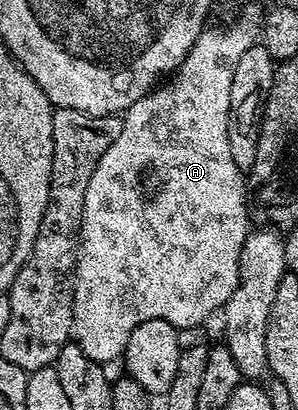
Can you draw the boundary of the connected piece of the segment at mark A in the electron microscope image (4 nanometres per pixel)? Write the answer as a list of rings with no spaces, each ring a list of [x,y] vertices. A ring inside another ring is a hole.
[[[256,18],[254,20],[241,19],[238,21],[238,23],[231,24],[230,27],[226,29],[226,31],[212,31],[212,29],[206,29],[202,31],[199,38],[194,41],[193,47],[189,50],[189,55],[185,59],[184,63],[182,63],[181,66],[177,68],[175,72],[175,78],[172,81],[169,81],[174,81],[174,83],[166,82],[164,85],[158,86],[152,93],[143,96],[143,98],[141,98],[139,101],[135,101],[135,105],[131,105],[129,110],[124,112],[123,118],[121,120],[121,132],[119,133],[119,137],[115,137],[115,145],[111,145],[111,149],[107,149],[107,153],[103,153],[103,157],[99,157],[99,165],[95,165],[95,173],[91,173],[91,181],[87,185],[87,193],[85,194],[85,206],[79,216],[79,254],[77,256],[77,273],[73,280],[72,338],[79,345],[79,349],[83,349],[83,353],[87,353],[87,357],[91,357],[91,361],[95,361],[96,363],[100,363],[102,365],[109,365],[109,362],[111,362],[112,359],[120,360],[125,354],[125,346],[131,337],[131,333],[143,321],[162,319],[163,321],[170,323],[170,325],[175,328],[204,324],[207,320],[205,318],[207,318],[208,315],[216,309],[216,307],[217,310],[224,308],[226,301],[228,301],[228,299],[231,297],[231,293],[237,287],[237,277],[241,273],[241,270],[239,269],[239,253],[241,252],[241,246],[243,245],[245,236],[248,235],[251,230],[251,207],[247,202],[247,195],[245,199],[245,191],[247,192],[246,176],[235,165],[235,161],[231,161],[231,145],[227,141],[227,129],[229,128],[229,106],[231,105],[231,77],[233,76],[235,65],[239,65],[239,57],[243,57],[243,53],[247,49],[251,49],[255,46],[255,40],[258,38],[258,35],[259,23]]]

